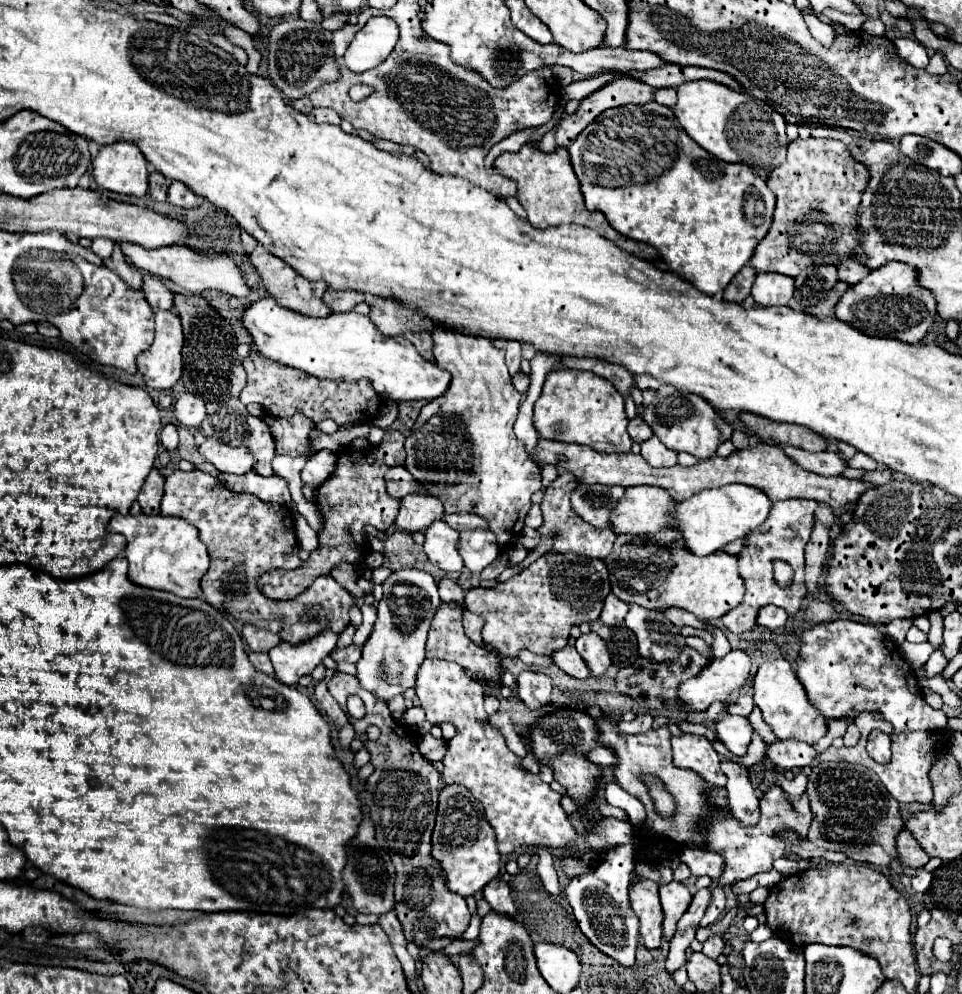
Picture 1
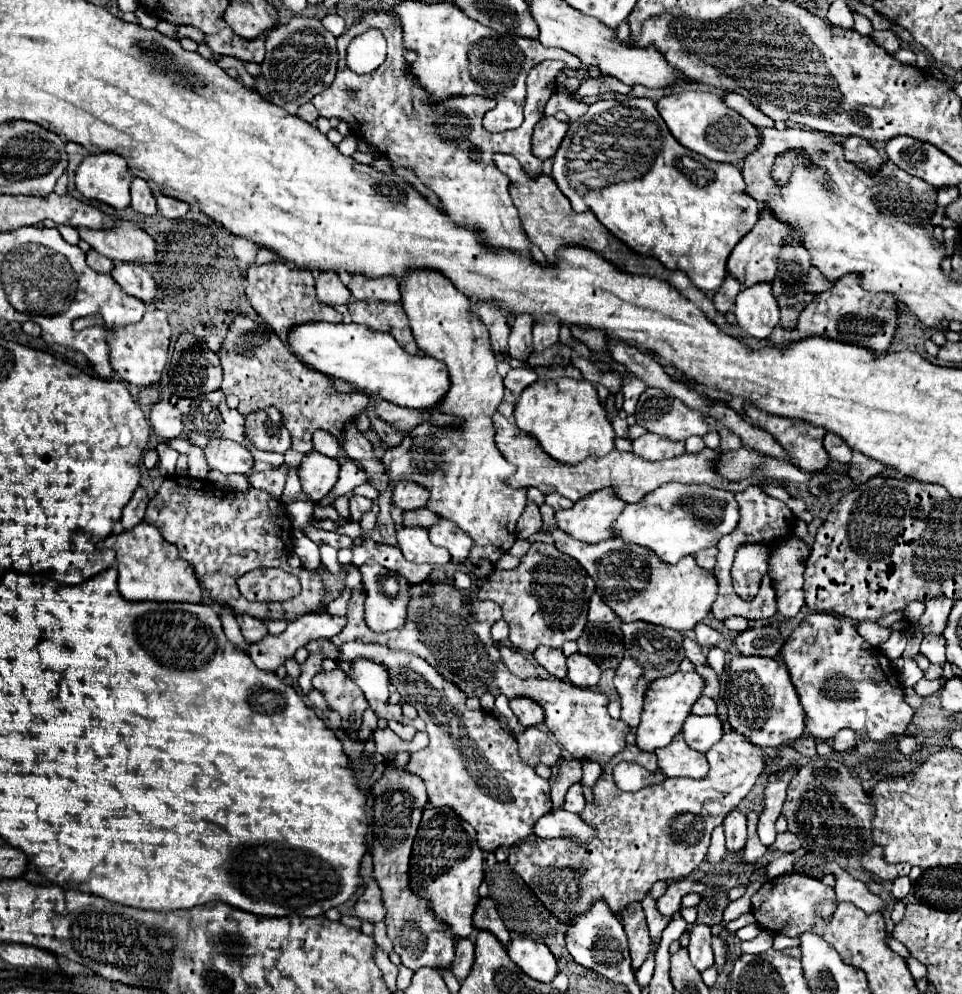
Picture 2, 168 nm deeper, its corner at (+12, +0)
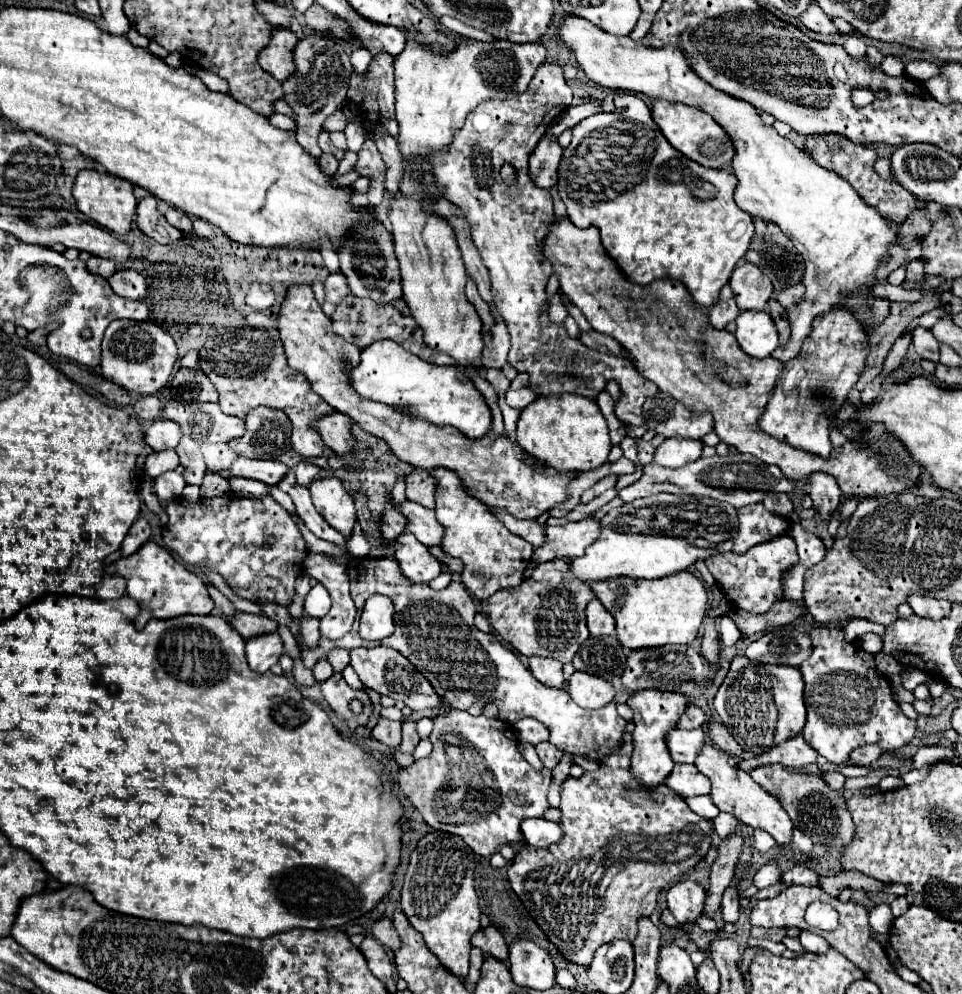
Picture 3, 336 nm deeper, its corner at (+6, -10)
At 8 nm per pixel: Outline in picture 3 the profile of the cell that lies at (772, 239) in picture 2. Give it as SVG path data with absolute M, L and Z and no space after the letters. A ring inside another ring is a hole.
M747 260L737 264L729 286L741 310L765 310L773 294L773 284L767 280L763 270Z

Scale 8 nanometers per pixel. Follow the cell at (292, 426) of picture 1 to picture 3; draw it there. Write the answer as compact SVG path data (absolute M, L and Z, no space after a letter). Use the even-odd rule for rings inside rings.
M259 406L245 418L245 434L229 444L235 454L255 460L277 460L291 450L289 434L291 422L285 414Z

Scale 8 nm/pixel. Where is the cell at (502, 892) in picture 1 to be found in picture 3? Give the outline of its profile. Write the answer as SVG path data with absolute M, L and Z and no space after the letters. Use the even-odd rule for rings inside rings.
M487 926L487 928L477 930L473 934L473 938L471 938L471 944L481 948L485 956L495 956L501 962L507 962L507 958L509 958L507 942L505 942L503 934L495 926Z

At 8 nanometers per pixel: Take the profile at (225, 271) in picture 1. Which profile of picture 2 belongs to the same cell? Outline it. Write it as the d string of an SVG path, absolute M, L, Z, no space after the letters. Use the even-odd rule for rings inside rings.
M119 222L113 228L77 228L81 240L85 240L101 256L107 256L115 262L135 262L151 264L155 262L155 240L137 224Z

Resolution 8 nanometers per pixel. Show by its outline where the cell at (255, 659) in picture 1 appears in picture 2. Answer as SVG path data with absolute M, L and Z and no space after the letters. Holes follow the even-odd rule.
M221 608L219 610L219 616L221 616L221 622L223 622L223 630L225 630L225 634L227 634L227 638L235 644L235 646L241 646L243 650L247 650L247 642L245 642L245 638L241 636L241 630L239 630L239 626L237 626L237 620L235 620L235 614L233 612L229 612L229 608Z

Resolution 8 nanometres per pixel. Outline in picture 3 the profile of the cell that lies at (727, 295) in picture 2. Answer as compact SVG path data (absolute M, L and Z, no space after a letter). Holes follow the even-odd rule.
M731 298L727 302L717 302L711 310L709 310L709 322L715 328L725 328L729 322L733 322L739 316L739 306L737 302Z

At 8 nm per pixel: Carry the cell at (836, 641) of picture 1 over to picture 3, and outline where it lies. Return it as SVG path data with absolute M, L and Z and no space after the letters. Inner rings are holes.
M817 626L809 636L813 654L799 666L805 680L807 706L803 738L831 764L845 764L849 752L863 744L879 744L883 752L907 746L915 738L917 722L901 712L891 684L877 672L873 656L863 652L859 642L849 642L841 628Z

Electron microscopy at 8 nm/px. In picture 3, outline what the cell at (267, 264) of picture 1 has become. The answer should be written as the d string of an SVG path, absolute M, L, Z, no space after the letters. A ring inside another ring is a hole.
M293 284L287 290L287 298L281 304L277 314L277 330L281 334L285 354L289 366L293 370L305 374L313 392L317 392L329 406L337 412L351 416L353 422L361 424L369 434L383 438L393 454L403 462L409 462L419 468L445 466L459 474L469 494L485 502L487 506L495 506L501 510L509 510L513 518L533 518L553 508L559 502L569 498L567 486L579 476L577 472L559 472L553 466L537 460L527 454L517 440L507 434L487 432L481 438L467 438L453 426L433 426L431 422L411 418L403 410L393 410L393 406L383 406L379 402L371 402L361 398L351 386L349 378L345 378L343 364L357 362L359 348L355 344L345 342L339 334L333 334L333 320L327 318L313 296L309 284Z

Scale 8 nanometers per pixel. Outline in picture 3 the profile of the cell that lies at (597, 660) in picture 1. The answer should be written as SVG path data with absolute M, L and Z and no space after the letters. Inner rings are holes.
M573 672L567 690L575 704L579 704L581 708L603 708L615 696L615 690L607 680L591 676L587 672Z

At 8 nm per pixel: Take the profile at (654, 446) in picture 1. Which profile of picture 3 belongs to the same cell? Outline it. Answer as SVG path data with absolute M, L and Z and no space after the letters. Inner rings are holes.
M669 438L659 444L655 450L653 462L665 468L681 468L685 464L691 464L701 458L701 446L703 442L693 440L681 440L681 438Z

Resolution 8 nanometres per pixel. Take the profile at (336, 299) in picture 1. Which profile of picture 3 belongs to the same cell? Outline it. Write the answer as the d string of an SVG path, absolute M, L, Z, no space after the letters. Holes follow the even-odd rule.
M341 272L339 274L331 274L325 280L325 300L327 302L339 304L347 294L349 294L349 286L347 286L345 276Z

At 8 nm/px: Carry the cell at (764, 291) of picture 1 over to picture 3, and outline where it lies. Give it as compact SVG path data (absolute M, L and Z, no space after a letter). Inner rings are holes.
M745 310L737 318L737 342L753 358L767 358L779 346L779 332L769 312Z

